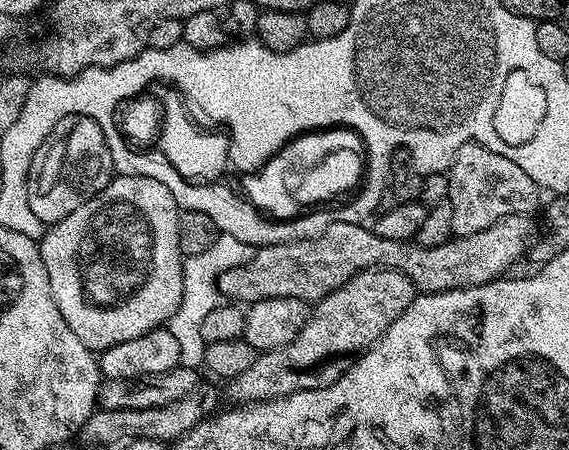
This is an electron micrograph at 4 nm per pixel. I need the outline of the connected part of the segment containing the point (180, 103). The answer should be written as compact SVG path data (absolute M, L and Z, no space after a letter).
M164 78L164 99L160 113L164 111L164 127L156 127L156 155L162 158L174 175L186 183L186 187L210 187L220 175L242 175L240 169L226 155L226 133L224 127L210 129L196 123L196 117L186 107L185 87L177 80Z

